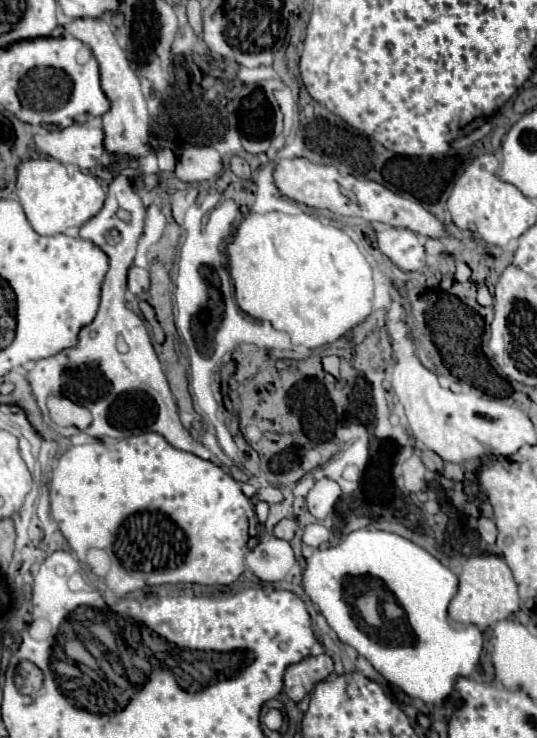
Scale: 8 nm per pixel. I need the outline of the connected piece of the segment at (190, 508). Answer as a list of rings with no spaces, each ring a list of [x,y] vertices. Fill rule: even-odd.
[[[156,432],[128,436],[114,444],[84,444],[66,450],[50,482],[52,518],[72,546],[78,560],[84,560],[88,548],[96,546],[108,552],[112,560],[110,574],[98,578],[116,596],[160,584],[206,584],[228,586],[244,572],[244,558],[260,542],[260,522],[254,504],[240,490],[224,466],[178,450]]]

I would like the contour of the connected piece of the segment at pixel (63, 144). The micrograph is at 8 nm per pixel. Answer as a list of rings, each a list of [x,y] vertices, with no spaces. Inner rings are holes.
[[[72,124],[62,130],[52,130],[34,136],[34,144],[60,164],[72,164],[84,170],[92,170],[100,164],[104,150],[102,128],[90,128]]]

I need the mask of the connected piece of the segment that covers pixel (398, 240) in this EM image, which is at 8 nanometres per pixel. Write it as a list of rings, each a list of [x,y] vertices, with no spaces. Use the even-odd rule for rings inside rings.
[[[384,228],[376,230],[378,248],[402,270],[420,270],[424,260],[422,240],[406,228]]]

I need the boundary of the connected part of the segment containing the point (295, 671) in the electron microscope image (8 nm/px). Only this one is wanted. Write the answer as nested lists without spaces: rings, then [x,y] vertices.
[[[328,654],[308,656],[292,664],[284,674],[284,692],[290,700],[300,702],[306,694],[314,690],[318,682],[328,678],[334,670],[334,662]]]

